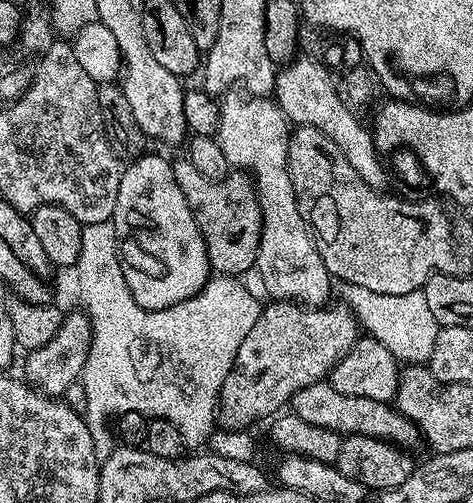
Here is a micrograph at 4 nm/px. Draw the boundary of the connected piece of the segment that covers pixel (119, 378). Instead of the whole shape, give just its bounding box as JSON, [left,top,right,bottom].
[76,221,264,462]

